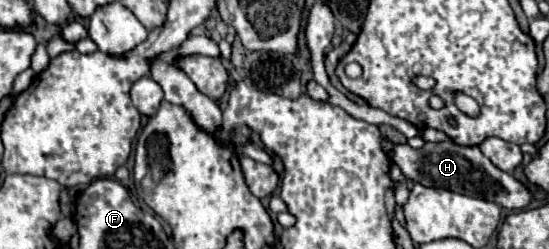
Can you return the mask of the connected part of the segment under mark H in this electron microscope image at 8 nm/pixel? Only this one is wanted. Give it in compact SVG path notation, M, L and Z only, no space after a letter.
M384 140L384 148L392 148L392 160L402 170L406 180L412 180L416 184L428 186L428 188L444 188L450 192L484 198L496 204L502 204L504 208L524 208L530 202L528 190L508 172L498 170L482 152L478 146L458 146L454 142L440 142L432 144L426 142L420 150L404 146L394 146L388 140Z

